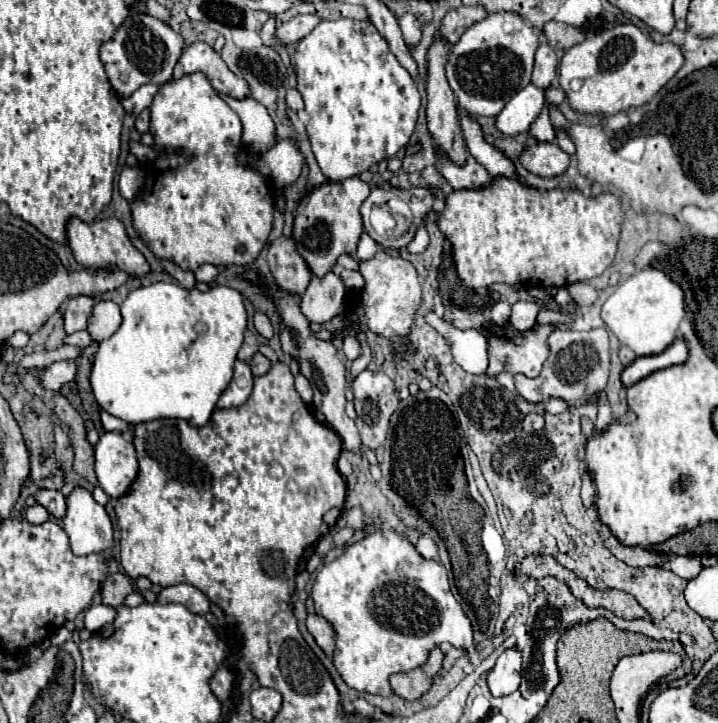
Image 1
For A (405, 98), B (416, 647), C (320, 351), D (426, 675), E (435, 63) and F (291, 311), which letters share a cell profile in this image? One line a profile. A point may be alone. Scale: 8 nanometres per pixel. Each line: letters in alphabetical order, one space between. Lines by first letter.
A
B
C F
D
E

